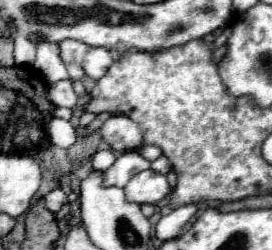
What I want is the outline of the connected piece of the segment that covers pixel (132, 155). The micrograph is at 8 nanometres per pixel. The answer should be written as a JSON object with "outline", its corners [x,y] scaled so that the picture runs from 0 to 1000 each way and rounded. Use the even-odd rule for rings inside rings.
{"outline":[[[511,600],[489,608],[452,608],[438,616],[438,632],[423,640],[423,656],[386,680],[386,744],[460,744],[496,696],[540,680],[555,664],[548,640],[533,640]]]}

